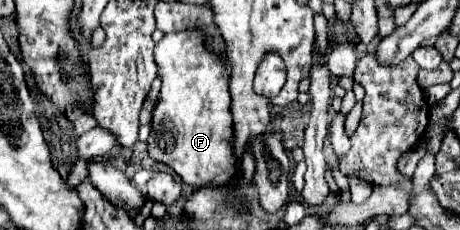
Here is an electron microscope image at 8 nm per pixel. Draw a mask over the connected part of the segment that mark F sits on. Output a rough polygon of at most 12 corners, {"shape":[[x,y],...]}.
{"shape":[[198,30],[154,48],[148,154],[200,188],[234,176],[228,72]]}

